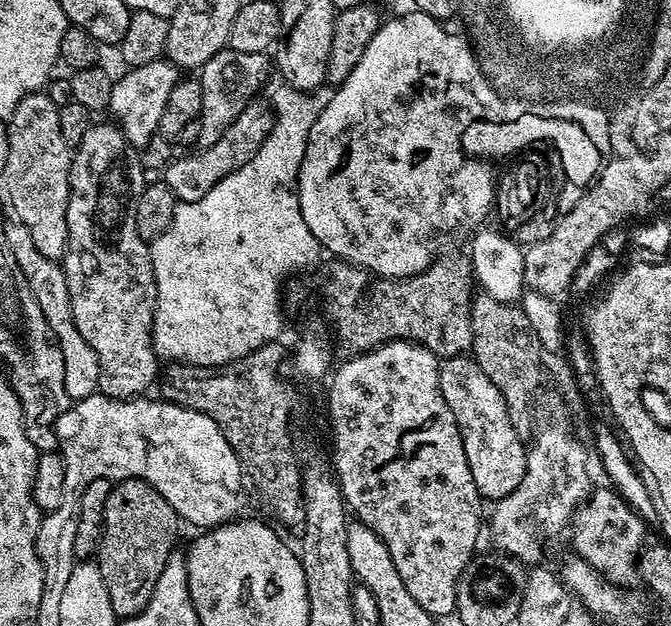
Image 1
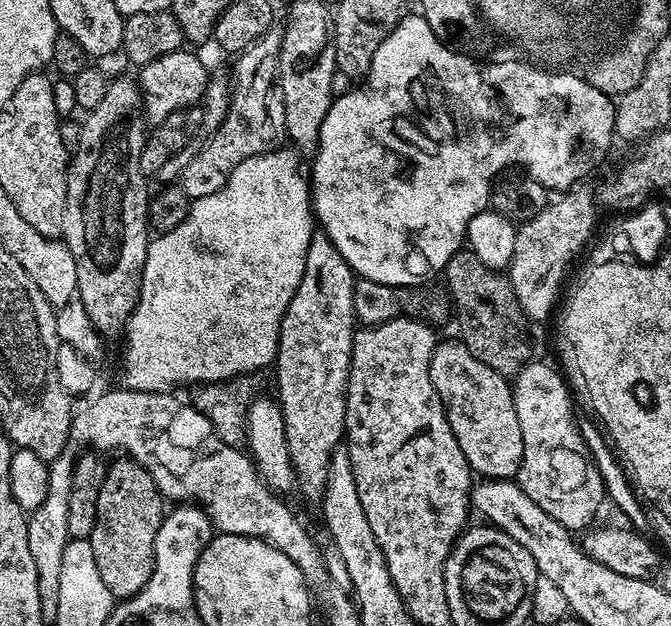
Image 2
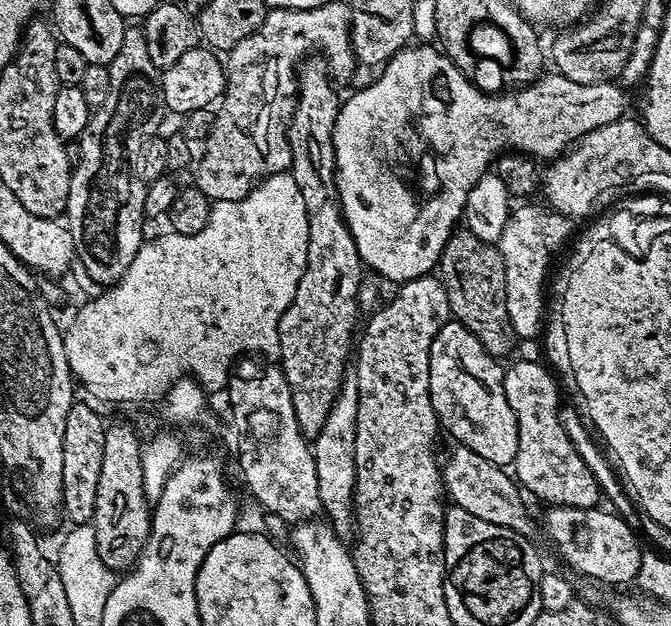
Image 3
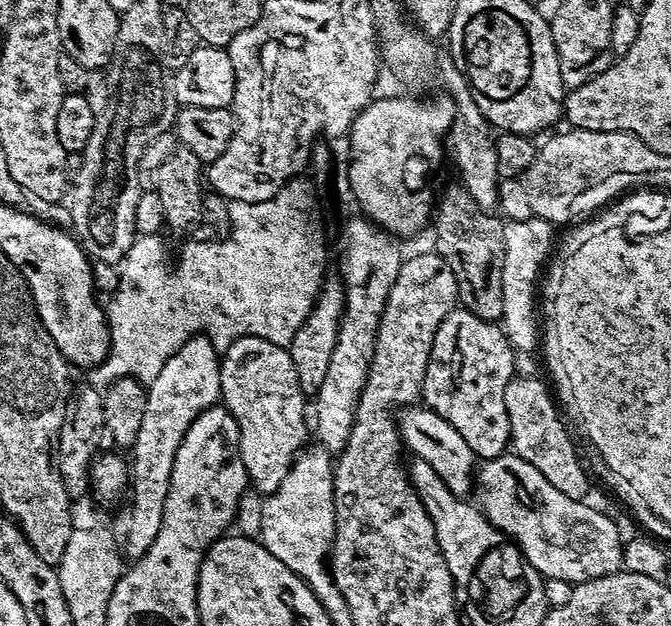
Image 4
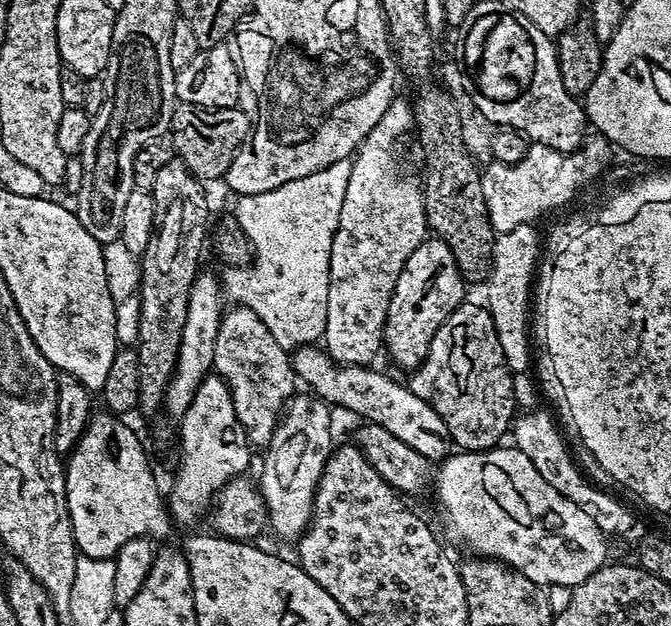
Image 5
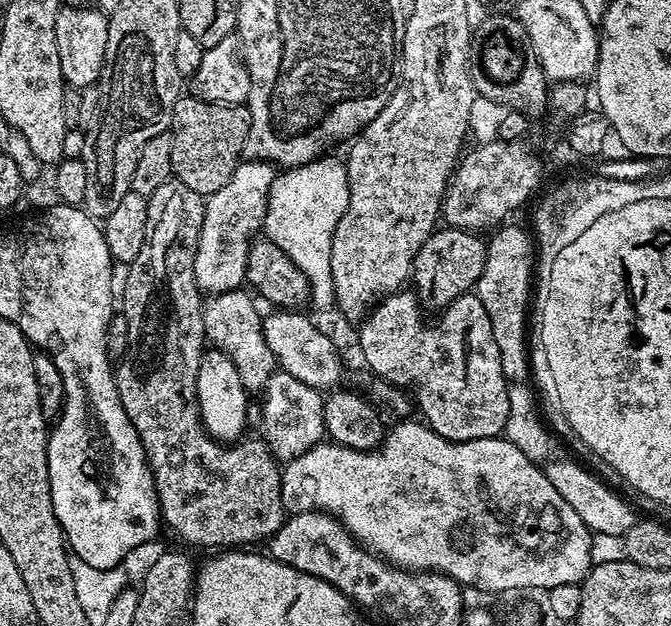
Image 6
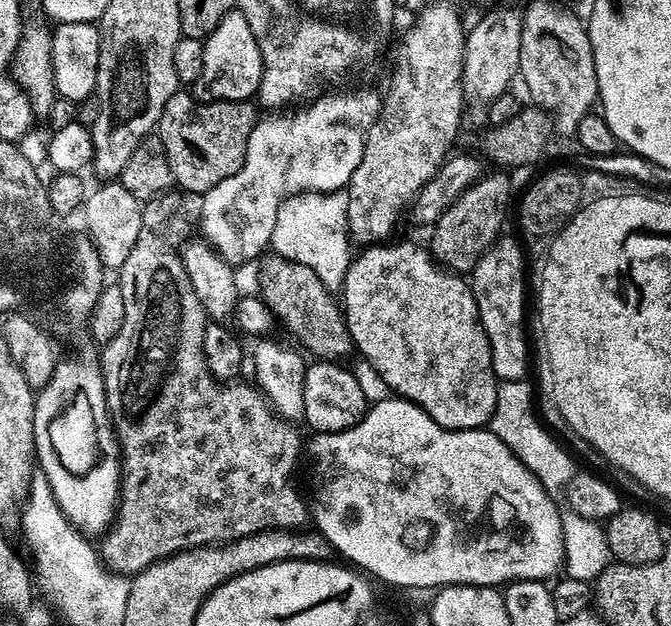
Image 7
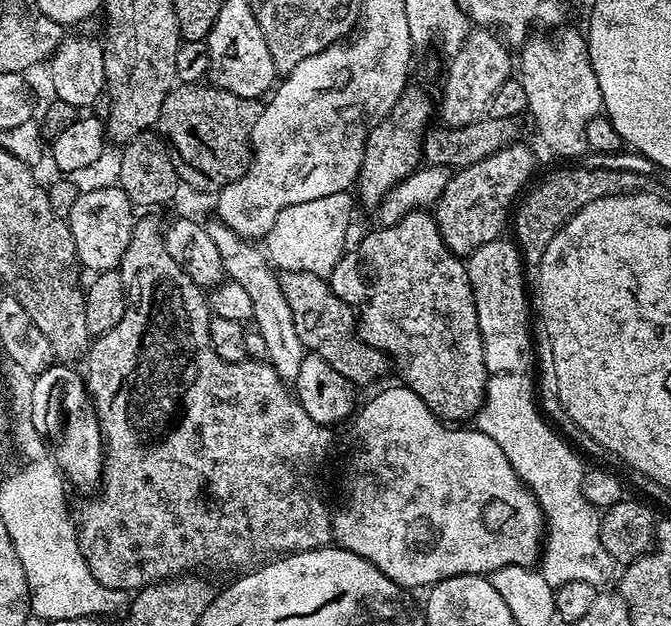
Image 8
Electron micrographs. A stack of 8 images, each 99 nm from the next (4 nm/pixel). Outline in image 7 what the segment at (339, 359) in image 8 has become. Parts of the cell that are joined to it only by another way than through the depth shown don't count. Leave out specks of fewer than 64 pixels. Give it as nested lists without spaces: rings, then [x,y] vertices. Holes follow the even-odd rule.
[[[268,254],[259,261],[260,289],[258,295],[280,320],[313,352],[316,358],[344,358],[354,345],[348,333],[348,324],[337,297],[322,286],[322,278],[302,262],[294,262],[285,256]]]

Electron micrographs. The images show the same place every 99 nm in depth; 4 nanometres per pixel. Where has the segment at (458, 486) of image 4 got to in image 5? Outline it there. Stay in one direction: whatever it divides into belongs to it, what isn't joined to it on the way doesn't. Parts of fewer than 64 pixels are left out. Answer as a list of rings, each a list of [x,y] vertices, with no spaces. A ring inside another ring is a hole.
[[[320,346],[297,348],[291,353],[291,357],[297,381],[303,387],[305,384],[308,387],[305,389],[311,390],[329,406],[349,408],[354,415],[361,416],[361,421],[386,426],[386,430],[390,430],[390,434],[394,434],[398,442],[406,442],[410,450],[418,450],[418,454],[425,456],[429,462],[440,462],[449,455],[450,441],[446,422],[442,422],[438,410],[422,402],[422,398],[418,398],[418,394],[414,394],[407,383],[399,384],[398,381],[375,372],[375,367],[372,366],[359,368],[336,364]]]

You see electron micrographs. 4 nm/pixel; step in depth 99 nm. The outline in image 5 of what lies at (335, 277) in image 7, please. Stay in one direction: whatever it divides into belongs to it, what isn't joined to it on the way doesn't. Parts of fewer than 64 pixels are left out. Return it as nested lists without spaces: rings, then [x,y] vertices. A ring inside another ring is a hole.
[[[351,159],[334,162],[326,170],[306,174],[294,182],[286,182],[262,194],[241,196],[235,202],[234,214],[252,248],[250,263],[242,268],[223,269],[222,292],[232,299],[233,305],[249,308],[266,322],[266,330],[274,334],[278,346],[295,350],[312,346],[323,337],[326,330],[326,294],[330,282],[330,246],[338,230],[338,214],[342,214],[342,198],[346,198],[346,182],[350,182]]]

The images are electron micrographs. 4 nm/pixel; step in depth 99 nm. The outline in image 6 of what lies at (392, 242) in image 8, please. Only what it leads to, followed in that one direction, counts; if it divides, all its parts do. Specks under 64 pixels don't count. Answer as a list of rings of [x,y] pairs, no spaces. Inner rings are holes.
[[[397,290],[381,299],[379,303],[373,307],[372,311],[364,317],[360,328],[360,352],[364,355],[364,360],[368,363],[368,368],[374,375],[380,376],[379,378],[383,383],[393,385],[401,390],[410,391],[411,399],[420,407],[423,423],[427,424],[433,432],[436,432],[442,438],[453,440],[454,442],[470,442],[471,440],[491,440],[499,437],[503,433],[506,426],[506,418],[510,414],[510,398],[508,397],[509,380],[502,374],[502,358],[498,358],[498,346],[494,342],[494,330],[490,330],[490,314],[486,314],[486,306],[482,306],[480,297],[475,294],[460,296],[454,303],[448,305],[439,313],[440,321],[437,324],[432,324],[428,328],[428,324],[424,321],[425,313],[422,311],[422,305],[416,298],[415,291]]]

